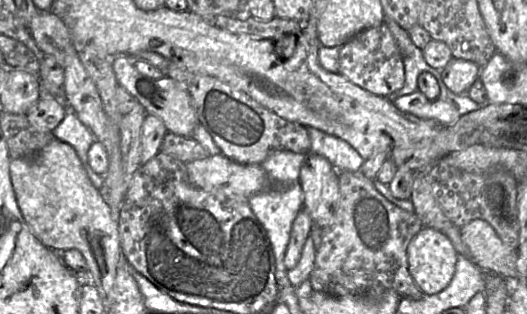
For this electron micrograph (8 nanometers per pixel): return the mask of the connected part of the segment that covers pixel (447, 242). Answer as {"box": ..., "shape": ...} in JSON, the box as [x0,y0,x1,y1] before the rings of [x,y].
{"box":[407,227,457,294],"shape":[[[422,227],[413,237],[407,249],[408,267],[424,294],[437,294],[450,284],[457,255],[453,243],[442,231]]]}

